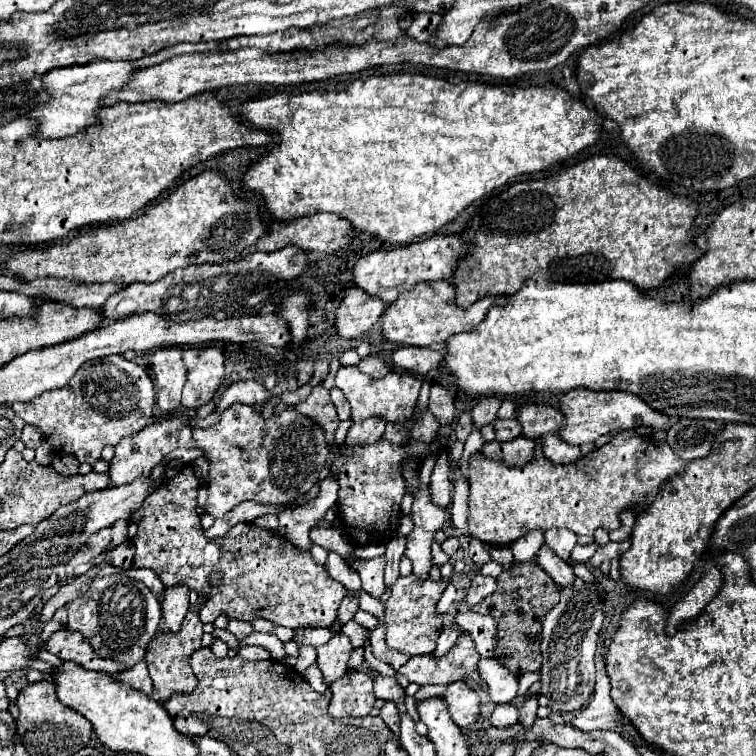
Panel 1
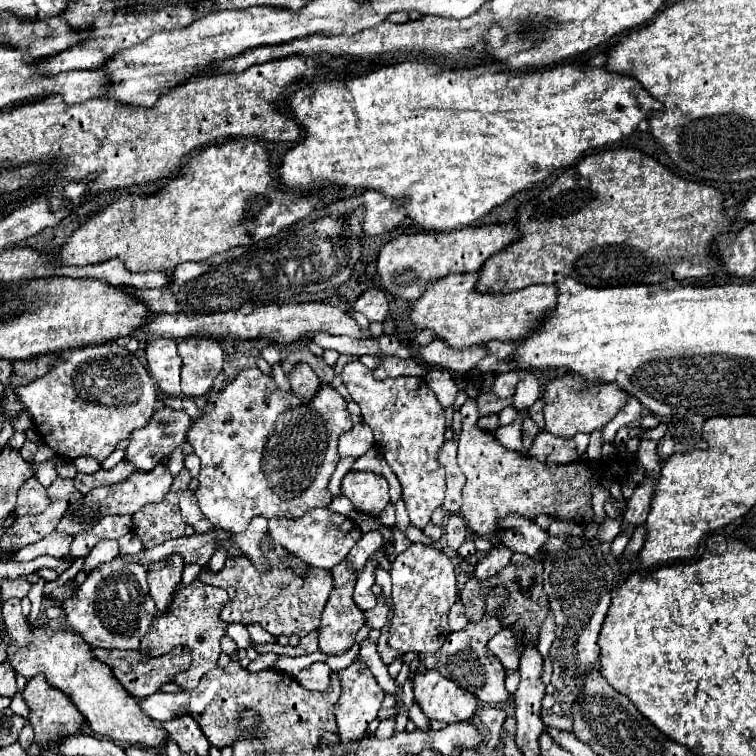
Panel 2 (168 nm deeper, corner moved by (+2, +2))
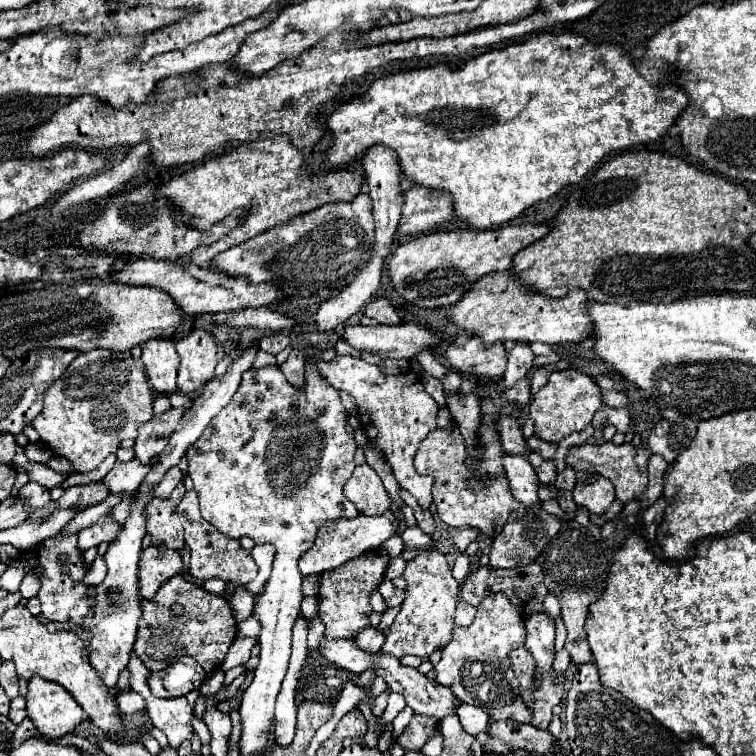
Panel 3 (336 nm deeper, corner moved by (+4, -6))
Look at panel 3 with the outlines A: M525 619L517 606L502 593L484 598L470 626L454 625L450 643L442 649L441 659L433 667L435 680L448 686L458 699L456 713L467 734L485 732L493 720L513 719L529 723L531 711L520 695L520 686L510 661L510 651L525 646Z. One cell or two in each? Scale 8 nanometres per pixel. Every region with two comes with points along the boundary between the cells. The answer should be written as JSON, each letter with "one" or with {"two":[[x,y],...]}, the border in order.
{"A":{"two":[[459,703],[471,703],[481,707],[491,720]]}}

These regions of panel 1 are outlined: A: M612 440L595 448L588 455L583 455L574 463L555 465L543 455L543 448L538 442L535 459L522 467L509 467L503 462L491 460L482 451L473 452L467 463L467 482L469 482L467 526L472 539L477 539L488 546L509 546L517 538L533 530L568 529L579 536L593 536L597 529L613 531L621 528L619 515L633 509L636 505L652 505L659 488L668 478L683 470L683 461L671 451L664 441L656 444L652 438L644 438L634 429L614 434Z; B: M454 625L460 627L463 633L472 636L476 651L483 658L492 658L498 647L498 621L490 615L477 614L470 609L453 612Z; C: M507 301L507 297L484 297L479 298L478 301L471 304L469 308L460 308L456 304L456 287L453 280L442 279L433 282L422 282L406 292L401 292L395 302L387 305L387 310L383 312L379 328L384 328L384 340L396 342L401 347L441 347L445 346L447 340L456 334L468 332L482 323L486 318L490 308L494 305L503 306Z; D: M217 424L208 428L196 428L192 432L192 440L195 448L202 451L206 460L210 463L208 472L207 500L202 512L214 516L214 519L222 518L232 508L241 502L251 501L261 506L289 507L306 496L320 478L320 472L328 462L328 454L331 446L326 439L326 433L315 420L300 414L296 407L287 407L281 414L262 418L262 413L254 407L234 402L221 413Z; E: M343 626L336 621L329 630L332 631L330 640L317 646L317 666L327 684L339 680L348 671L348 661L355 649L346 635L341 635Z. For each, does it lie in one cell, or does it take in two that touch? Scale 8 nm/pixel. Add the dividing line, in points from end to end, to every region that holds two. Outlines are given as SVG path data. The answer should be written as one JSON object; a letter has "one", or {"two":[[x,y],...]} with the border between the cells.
{"A":"one","B":"one","C":"one","D":"one","E":"one"}

